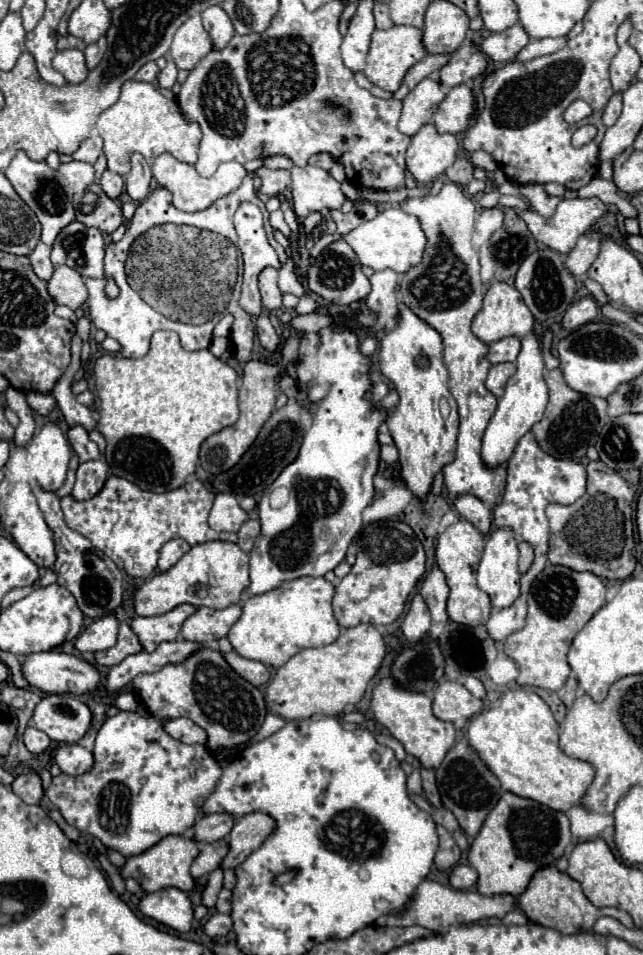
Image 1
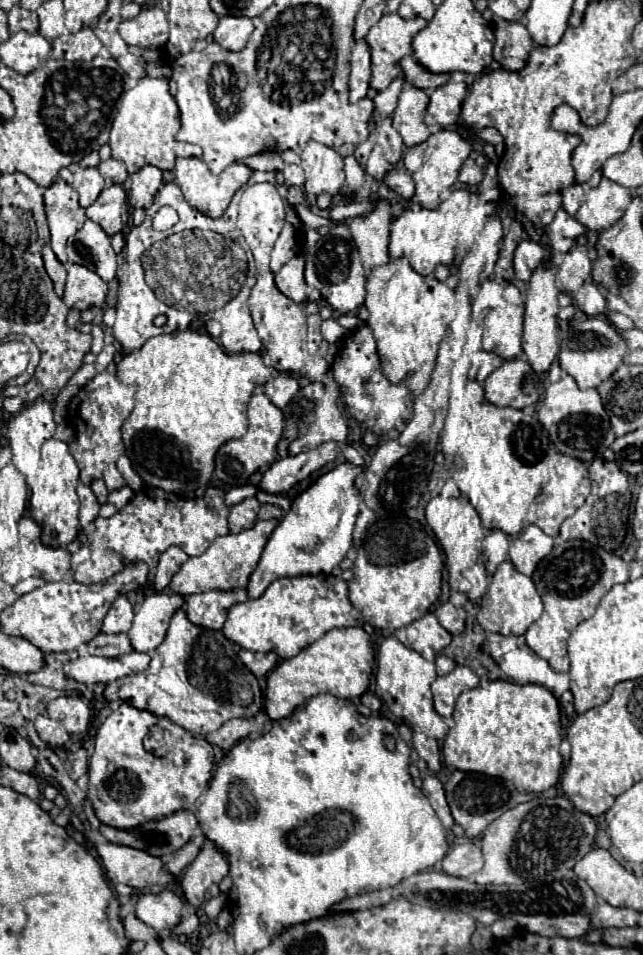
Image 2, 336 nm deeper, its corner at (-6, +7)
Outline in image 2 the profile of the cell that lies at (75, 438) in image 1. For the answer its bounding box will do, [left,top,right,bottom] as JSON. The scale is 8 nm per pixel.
[102,465,126,491]

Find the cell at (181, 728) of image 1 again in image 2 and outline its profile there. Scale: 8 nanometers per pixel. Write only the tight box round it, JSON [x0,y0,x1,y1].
[206,717,256,749]

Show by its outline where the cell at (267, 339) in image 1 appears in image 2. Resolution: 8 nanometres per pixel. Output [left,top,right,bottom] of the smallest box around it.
[264,373,300,409]

